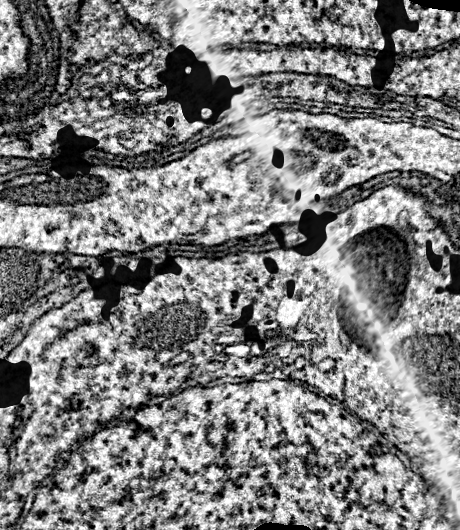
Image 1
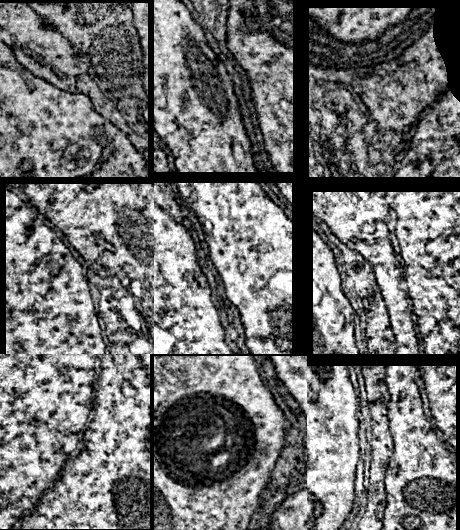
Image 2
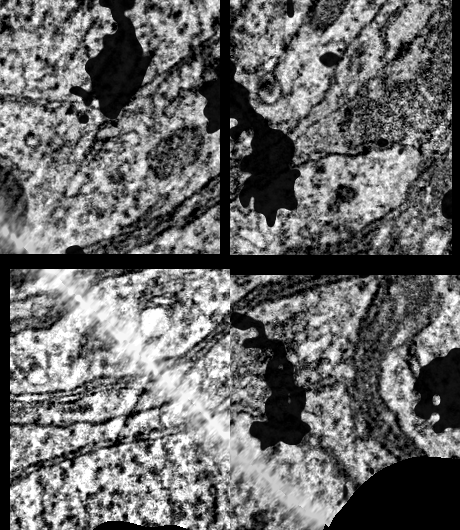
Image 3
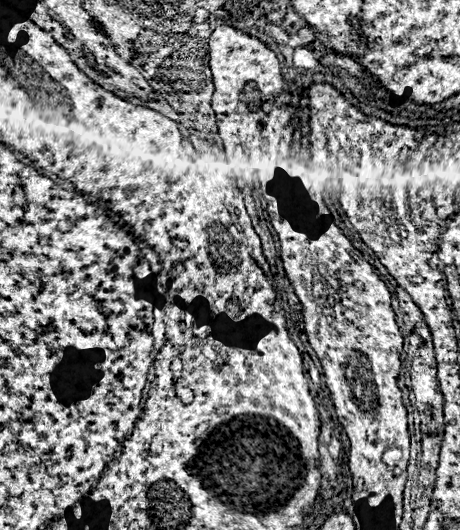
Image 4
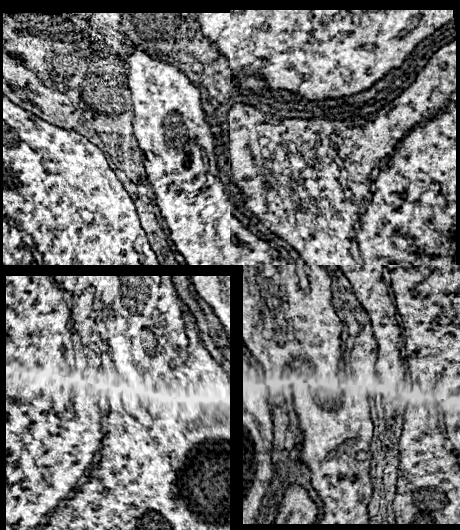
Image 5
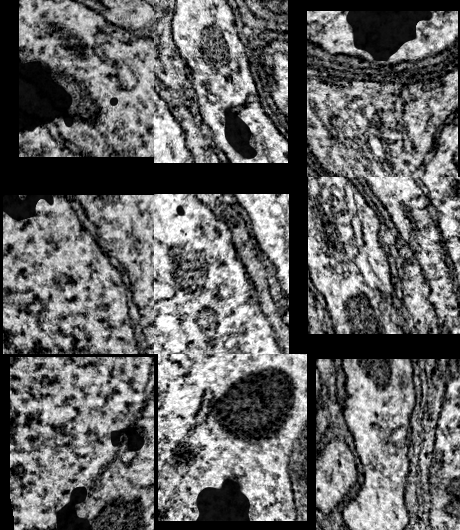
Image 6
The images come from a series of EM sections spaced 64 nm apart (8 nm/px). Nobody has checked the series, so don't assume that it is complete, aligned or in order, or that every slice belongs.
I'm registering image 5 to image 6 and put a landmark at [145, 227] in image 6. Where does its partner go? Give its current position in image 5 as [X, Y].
[84, 256]

